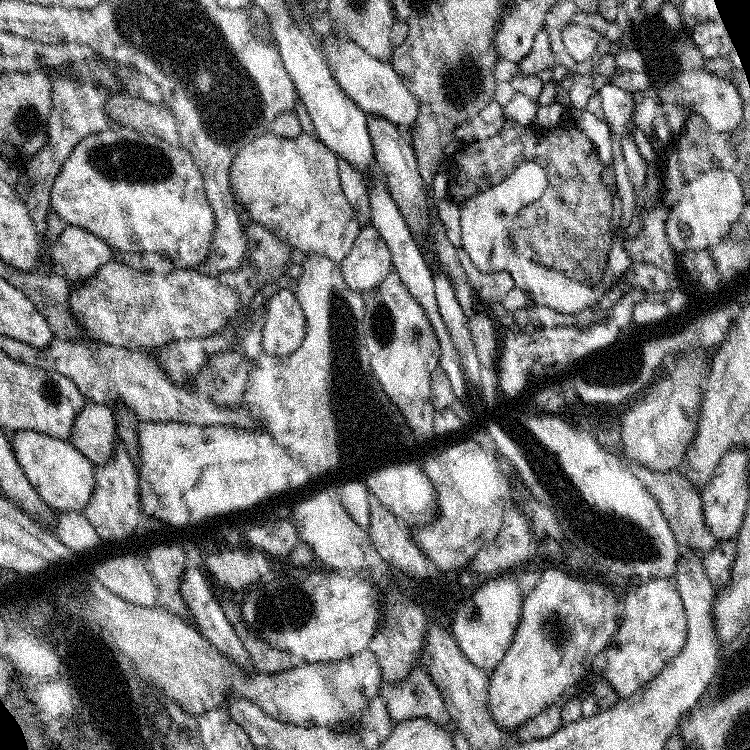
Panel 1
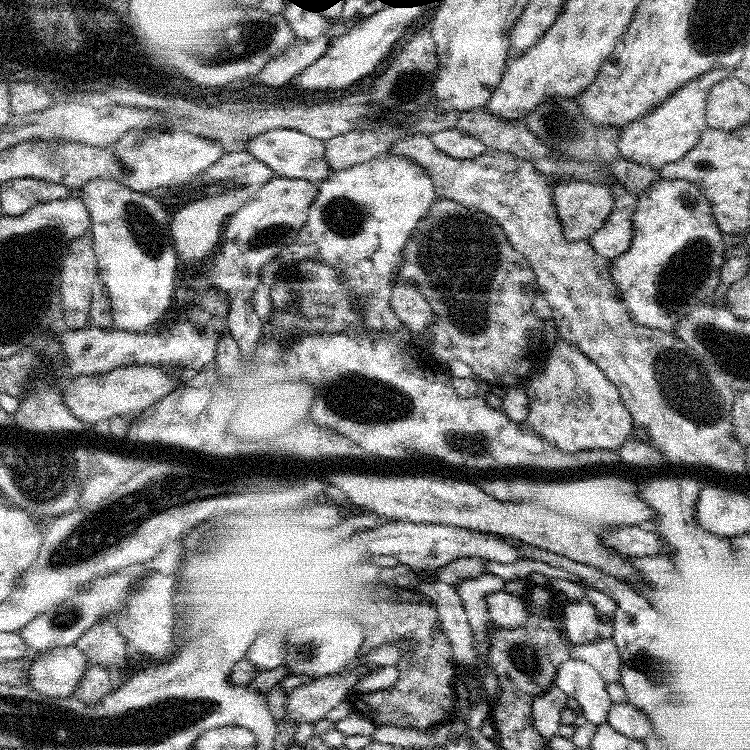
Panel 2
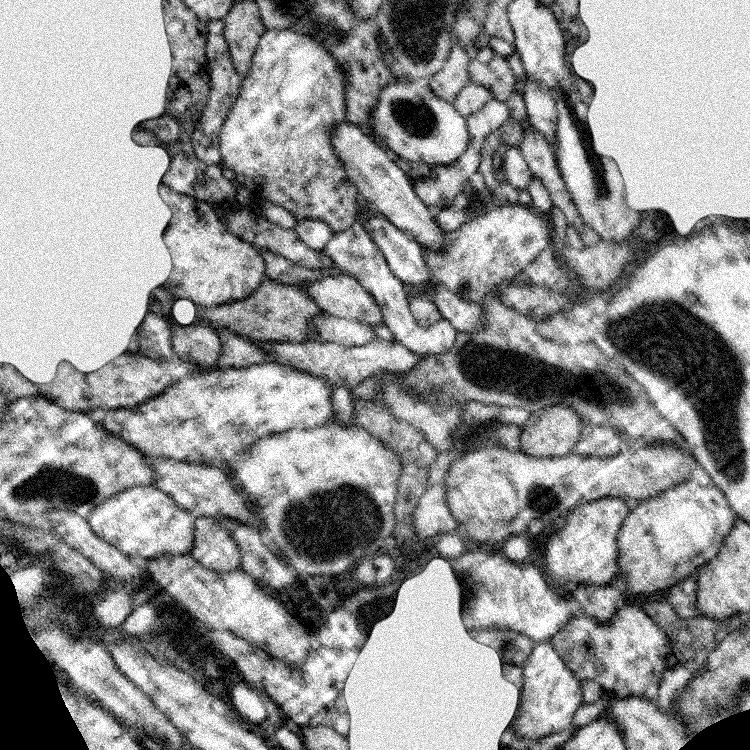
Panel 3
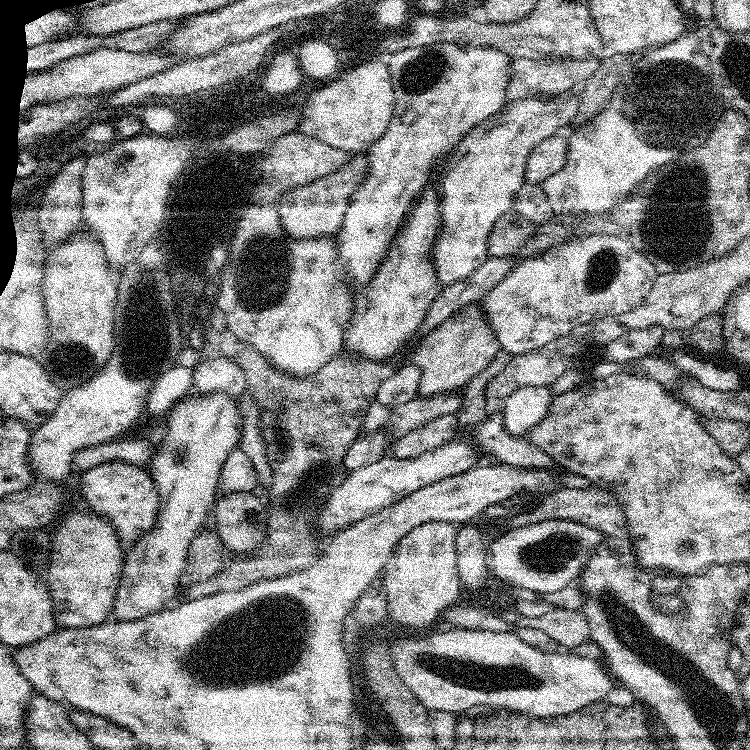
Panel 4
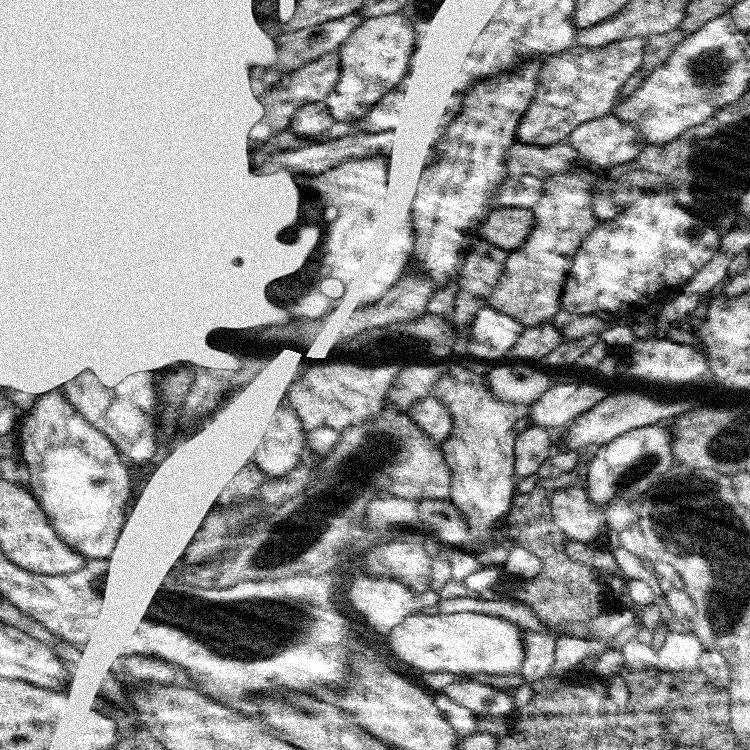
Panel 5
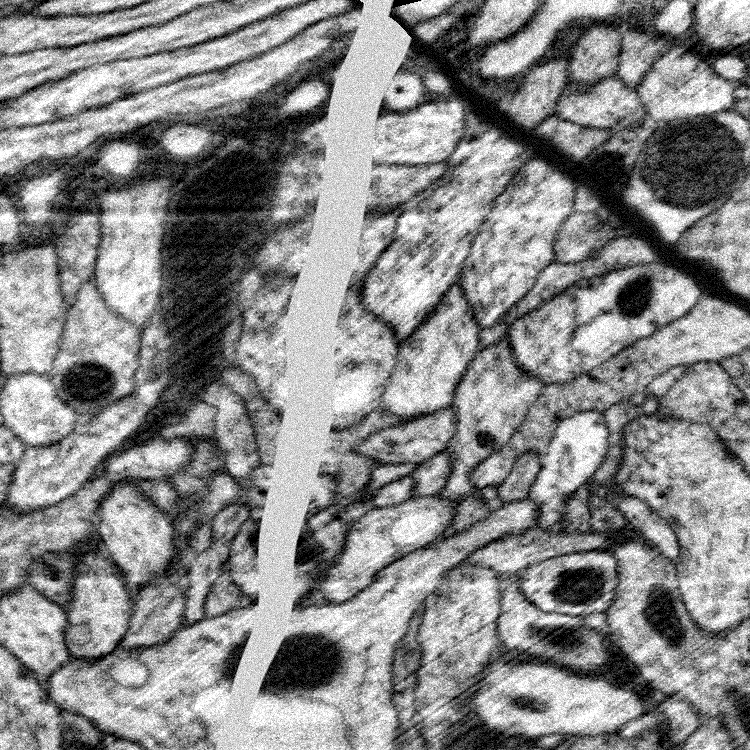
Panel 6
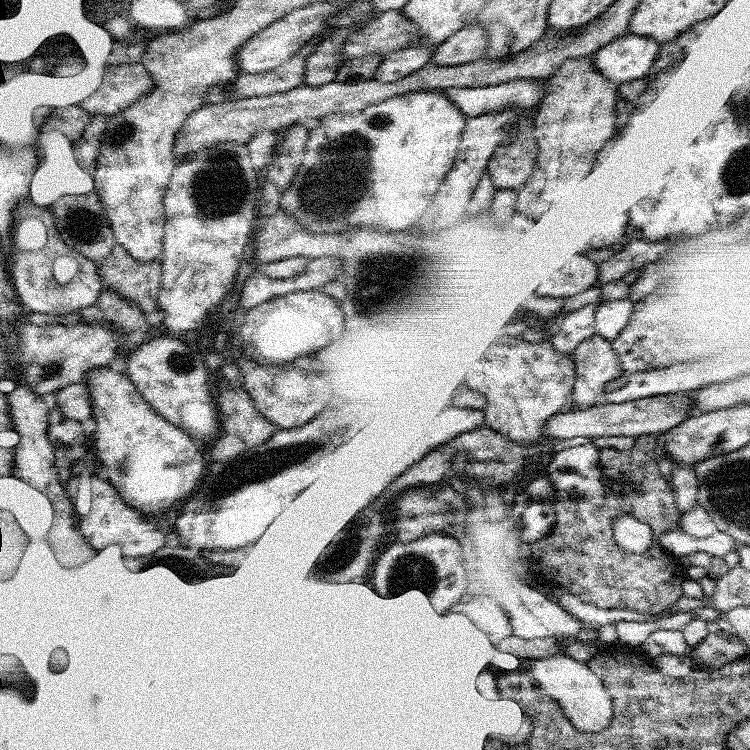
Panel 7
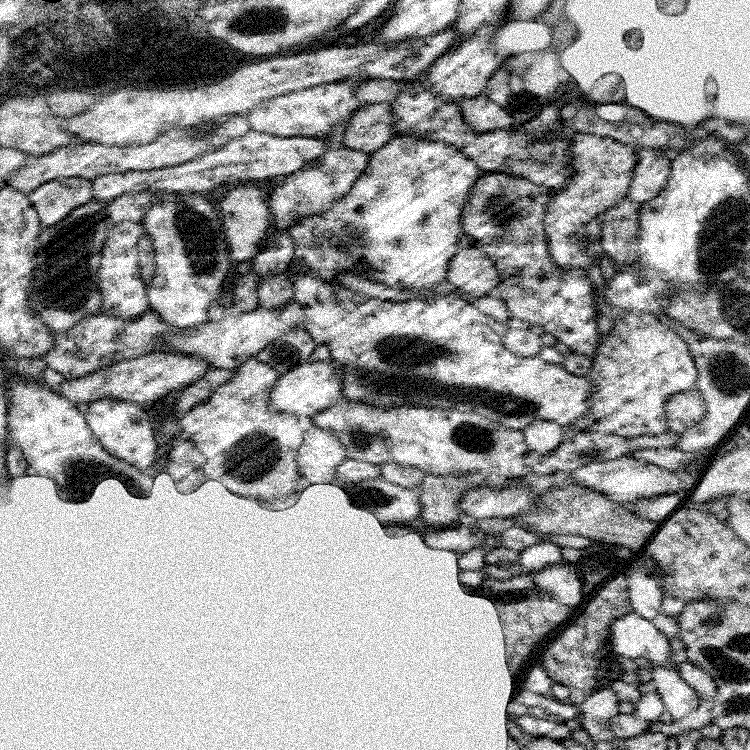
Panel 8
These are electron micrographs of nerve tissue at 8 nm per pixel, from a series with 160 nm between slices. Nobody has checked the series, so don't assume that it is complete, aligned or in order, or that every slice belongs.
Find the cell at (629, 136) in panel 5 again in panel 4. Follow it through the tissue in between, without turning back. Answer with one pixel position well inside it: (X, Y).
(549, 157)

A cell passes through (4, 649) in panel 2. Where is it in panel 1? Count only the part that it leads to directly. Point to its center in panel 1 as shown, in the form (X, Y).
(717, 564)

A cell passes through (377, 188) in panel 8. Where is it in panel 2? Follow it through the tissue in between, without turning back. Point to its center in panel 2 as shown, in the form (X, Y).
(362, 218)

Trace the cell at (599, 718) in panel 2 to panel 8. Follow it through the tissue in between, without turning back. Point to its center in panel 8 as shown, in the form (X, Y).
(636, 637)

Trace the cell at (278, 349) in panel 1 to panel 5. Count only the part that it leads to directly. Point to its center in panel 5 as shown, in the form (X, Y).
(493, 334)

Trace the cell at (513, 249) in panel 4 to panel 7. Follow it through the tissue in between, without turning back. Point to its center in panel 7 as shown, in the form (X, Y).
(510, 167)

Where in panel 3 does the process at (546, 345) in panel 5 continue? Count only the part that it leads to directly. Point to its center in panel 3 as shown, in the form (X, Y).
(342, 295)

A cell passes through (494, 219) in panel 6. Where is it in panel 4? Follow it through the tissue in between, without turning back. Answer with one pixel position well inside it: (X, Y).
(479, 187)

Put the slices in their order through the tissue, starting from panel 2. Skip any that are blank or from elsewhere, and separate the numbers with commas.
2, 8, 1, 7, 5, 3, 4, 6

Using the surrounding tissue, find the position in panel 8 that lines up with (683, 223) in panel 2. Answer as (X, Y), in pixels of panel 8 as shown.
(728, 160)

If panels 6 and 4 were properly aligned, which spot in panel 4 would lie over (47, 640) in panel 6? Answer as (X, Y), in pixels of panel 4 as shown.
(25, 628)

